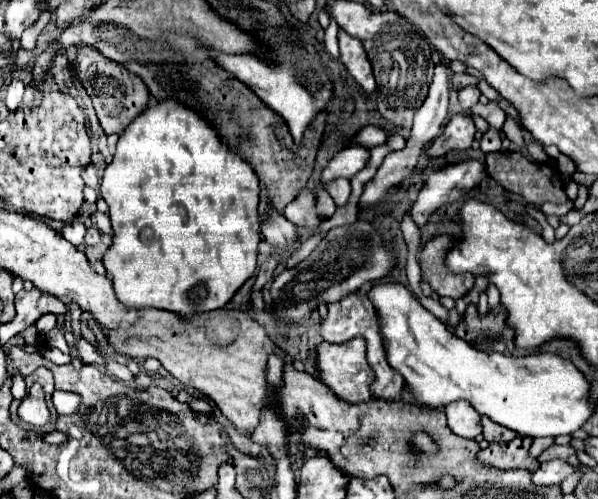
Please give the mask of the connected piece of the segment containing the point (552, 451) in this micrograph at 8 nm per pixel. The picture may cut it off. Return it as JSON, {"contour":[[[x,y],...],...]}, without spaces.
{"contour":[[[552,444],[548,450],[544,450],[540,456],[538,456],[538,462],[546,462],[546,460],[554,460],[554,458],[560,458],[564,462],[570,462],[570,464],[578,464],[576,460],[576,450],[572,446],[556,446]]]}

